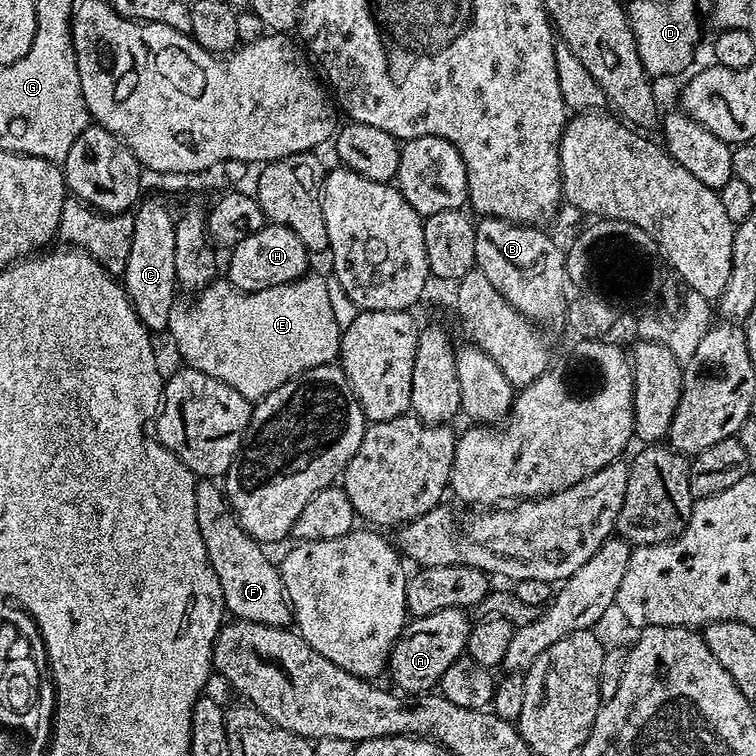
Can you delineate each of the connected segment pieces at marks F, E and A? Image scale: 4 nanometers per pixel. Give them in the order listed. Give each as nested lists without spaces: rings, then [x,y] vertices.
[[[197,479],[194,510],[198,518],[198,534],[202,534],[204,555],[210,558],[209,566],[214,574],[218,574],[218,582],[222,586],[225,609],[238,620],[288,628],[293,623],[292,606],[284,595],[279,567],[274,560],[272,564],[259,540],[244,533],[223,487],[215,479]]]
[[[305,274],[299,280],[295,280],[289,284],[270,286],[266,290],[258,290],[257,292],[240,292],[233,284],[229,284],[227,279],[217,278],[212,281],[212,285],[209,288],[204,288],[200,291],[195,299],[193,299],[196,300],[193,304],[177,302],[173,305],[170,310],[170,322],[166,329],[167,335],[172,335],[172,340],[176,343],[176,348],[180,351],[181,358],[184,359],[181,361],[187,367],[198,370],[202,374],[210,374],[210,378],[218,378],[222,382],[226,382],[226,386],[238,390],[238,394],[242,394],[250,402],[261,400],[263,396],[270,394],[270,390],[278,390],[278,386],[282,386],[282,382],[294,378],[314,366],[331,364],[340,355],[340,334],[342,329],[338,326],[338,322],[334,322],[334,314],[330,307],[330,294],[326,291],[326,279],[323,275],[312,275]]]
[[[462,608],[438,610],[429,616],[415,617],[405,623],[404,632],[396,639],[390,657],[390,673],[395,687],[404,694],[428,694],[439,685],[446,670],[465,655],[473,621]]]

